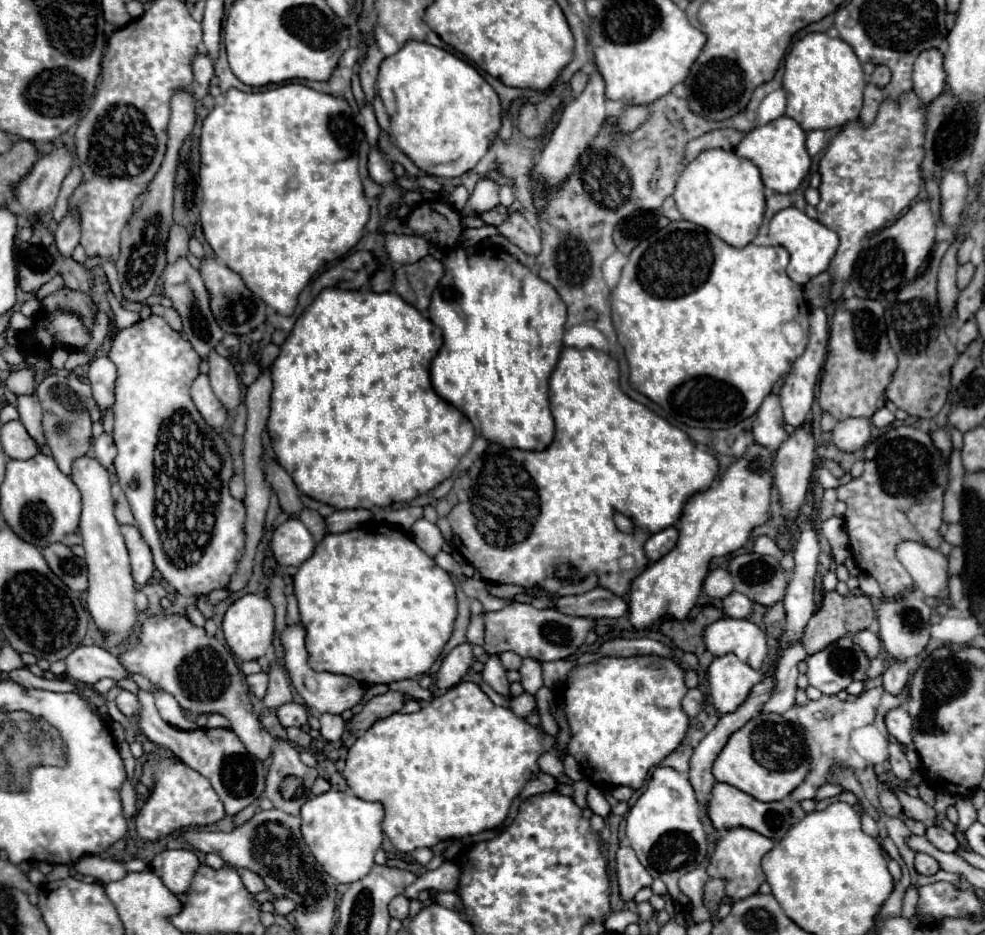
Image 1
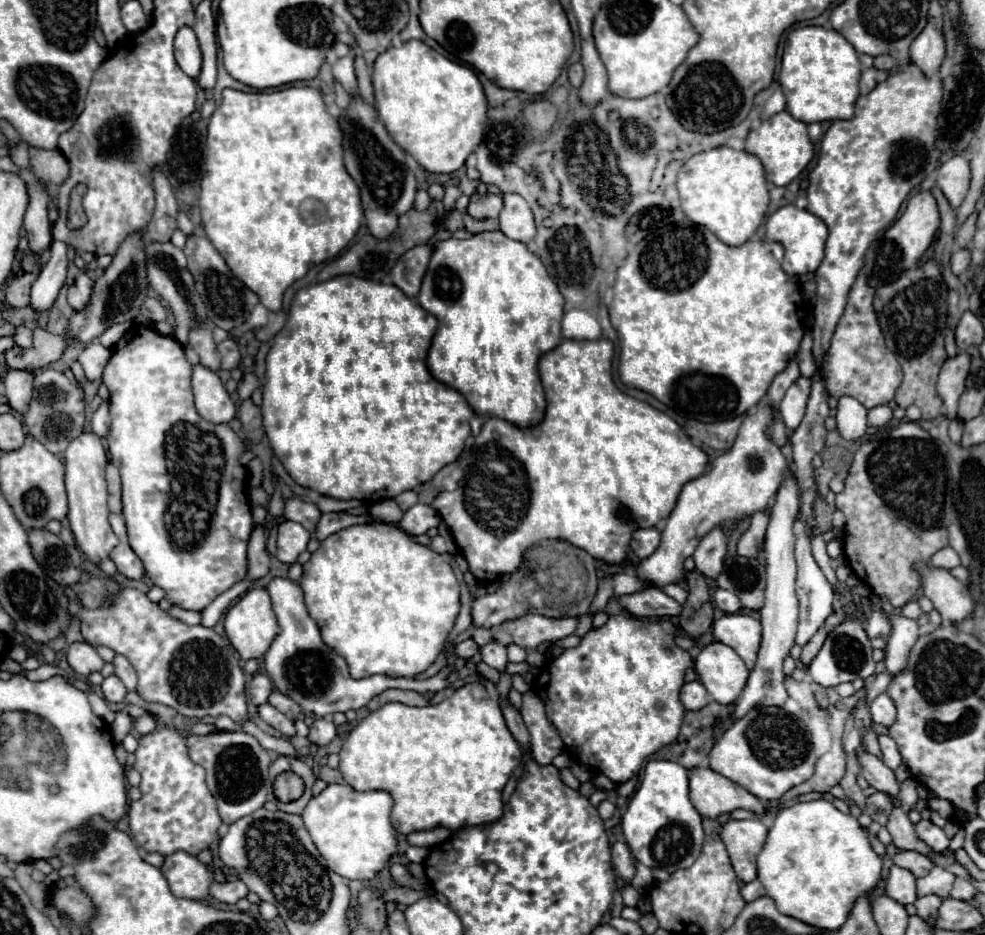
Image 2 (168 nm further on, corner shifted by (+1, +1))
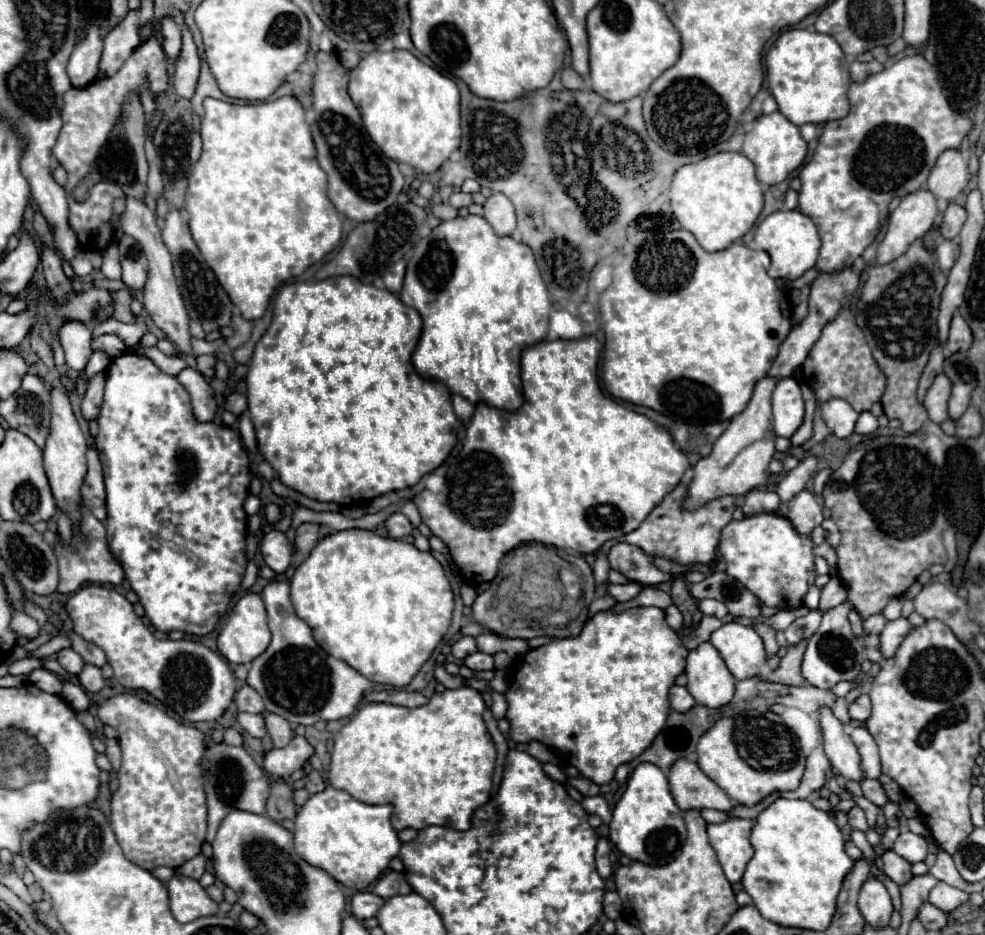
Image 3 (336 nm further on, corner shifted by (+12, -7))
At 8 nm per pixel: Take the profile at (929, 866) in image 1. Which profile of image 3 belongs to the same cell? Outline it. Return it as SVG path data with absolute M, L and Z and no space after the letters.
M885 850L885 854L881 856L883 860L883 872L899 886L907 884L911 878L913 878L913 872L911 872L911 864L901 858L899 854L895 854L893 850Z

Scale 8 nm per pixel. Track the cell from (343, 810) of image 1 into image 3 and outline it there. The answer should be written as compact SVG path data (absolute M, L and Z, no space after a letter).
M327 786L299 808L295 816L295 850L311 866L325 870L343 886L365 890L401 850L397 832L391 826L391 812L393 808L389 804L363 804L347 792Z

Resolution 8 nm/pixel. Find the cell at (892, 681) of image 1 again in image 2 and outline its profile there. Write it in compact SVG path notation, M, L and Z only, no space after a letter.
M882 600L882 608L884 612L888 612L890 620L892 620L892 632L888 638L888 646L886 646L886 672L888 674L898 674L900 670L904 670L906 662L908 662L908 654L918 638L918 622L912 618L906 618L902 614L896 614L894 608Z

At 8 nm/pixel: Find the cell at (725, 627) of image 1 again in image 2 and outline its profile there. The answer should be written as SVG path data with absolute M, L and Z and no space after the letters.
M724 614L714 622L714 640L730 646L744 660L748 670L754 668L760 650L760 620L748 614Z

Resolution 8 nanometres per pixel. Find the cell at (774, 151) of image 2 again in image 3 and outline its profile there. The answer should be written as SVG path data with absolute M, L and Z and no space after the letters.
M773 112L767 116L759 116L753 122L753 128L745 134L741 152L755 164L757 180L767 186L775 186L803 164L807 156L807 142L801 138L799 128L793 122L789 122L781 112Z

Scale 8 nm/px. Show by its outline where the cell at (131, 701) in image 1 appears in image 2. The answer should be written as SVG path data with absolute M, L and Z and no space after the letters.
M110 674L102 682L102 692L108 702L122 702L126 696L126 686L120 682L120 678L116 674Z

